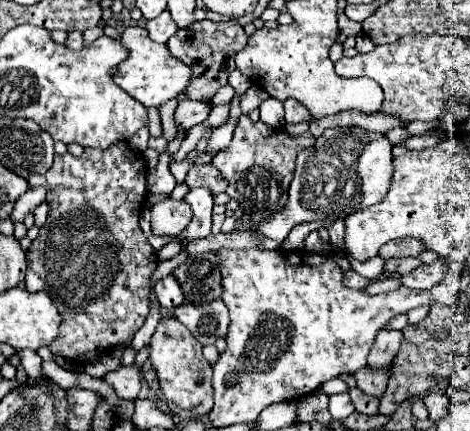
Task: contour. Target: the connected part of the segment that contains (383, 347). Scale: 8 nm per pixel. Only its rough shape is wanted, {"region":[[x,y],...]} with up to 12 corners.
{"region":[[381,330],[371,346],[367,368],[389,368],[403,338]]}

